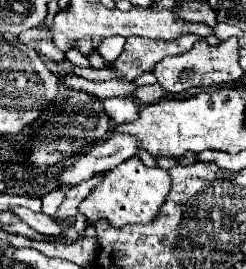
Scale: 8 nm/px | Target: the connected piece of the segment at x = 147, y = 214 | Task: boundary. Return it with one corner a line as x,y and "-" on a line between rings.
131,157
125,163
117,165
115,169
107,171
103,183
91,191
91,195
79,205
79,211
91,221
105,217
113,227
125,227
127,223
143,225
155,219
159,207
165,203
169,189
171,189
171,175
167,169
147,167
139,157

